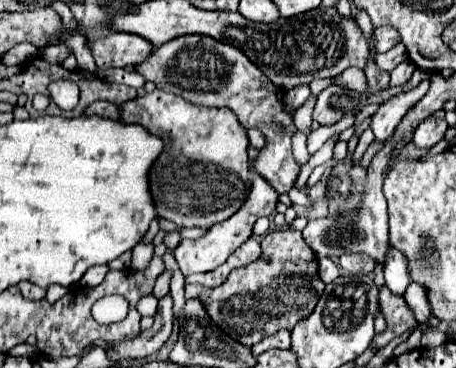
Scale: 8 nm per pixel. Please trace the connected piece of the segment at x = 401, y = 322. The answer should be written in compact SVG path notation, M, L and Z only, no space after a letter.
M388 287L380 289L380 313L386 319L386 329L382 333L376 333L370 347L374 349L382 349L386 347L394 337L398 337L400 333L418 327L418 323L414 323L414 317L408 309L408 305L404 305L404 297L402 295L392 295Z

